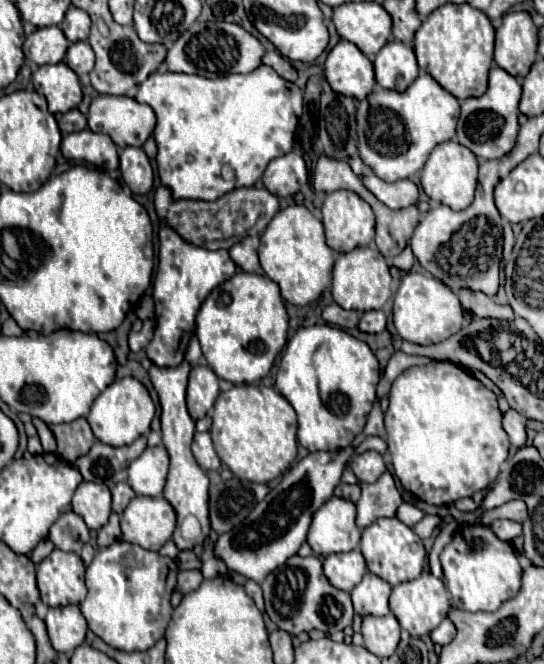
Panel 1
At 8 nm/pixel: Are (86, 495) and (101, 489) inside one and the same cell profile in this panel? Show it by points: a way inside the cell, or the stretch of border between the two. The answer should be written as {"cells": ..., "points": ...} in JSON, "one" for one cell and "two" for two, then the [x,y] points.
{"cells":"one","points":[[93,489]]}

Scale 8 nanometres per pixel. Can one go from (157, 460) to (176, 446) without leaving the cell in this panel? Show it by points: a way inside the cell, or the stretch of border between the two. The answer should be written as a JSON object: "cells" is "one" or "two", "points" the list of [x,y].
{"cells":"two","points":[[162,445],[165,445],[165,448],[167,449],[170,458],[170,468],[168,469],[168,476],[163,490],[163,495]]}

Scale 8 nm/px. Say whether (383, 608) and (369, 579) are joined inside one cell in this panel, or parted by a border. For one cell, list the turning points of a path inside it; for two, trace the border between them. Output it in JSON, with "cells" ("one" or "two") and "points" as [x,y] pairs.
{"cells":"one","points":[[376,593]]}

